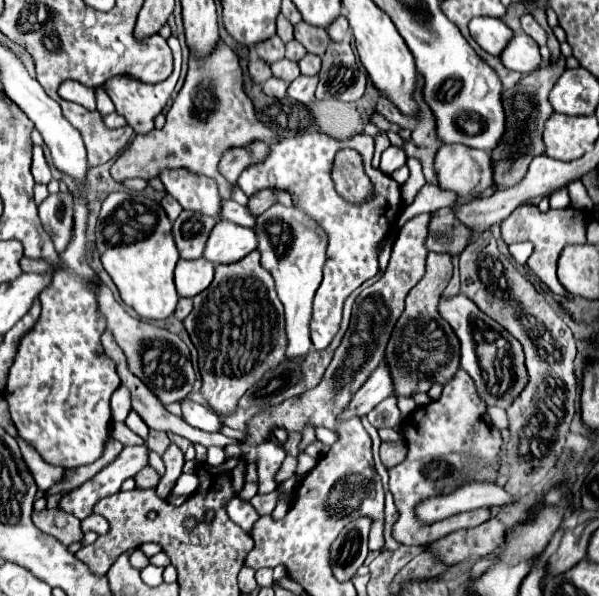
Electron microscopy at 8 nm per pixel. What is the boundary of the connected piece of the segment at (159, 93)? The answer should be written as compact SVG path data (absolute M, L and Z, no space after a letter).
M171 36L167 40L171 44L171 50L173 50L173 72L167 80L163 82L157 82L157 84L145 84L145 82L139 82L139 80L129 80L125 76L115 76L111 80L107 80L107 94L111 96L115 108L117 108L117 114L121 114L127 124L135 130L135 134L147 134L149 130L153 130L153 118L160 114L163 110L163 106L167 104L167 100L171 98L173 94L173 88L179 79L179 72L181 72L181 46L179 46L179 40L175 36Z

